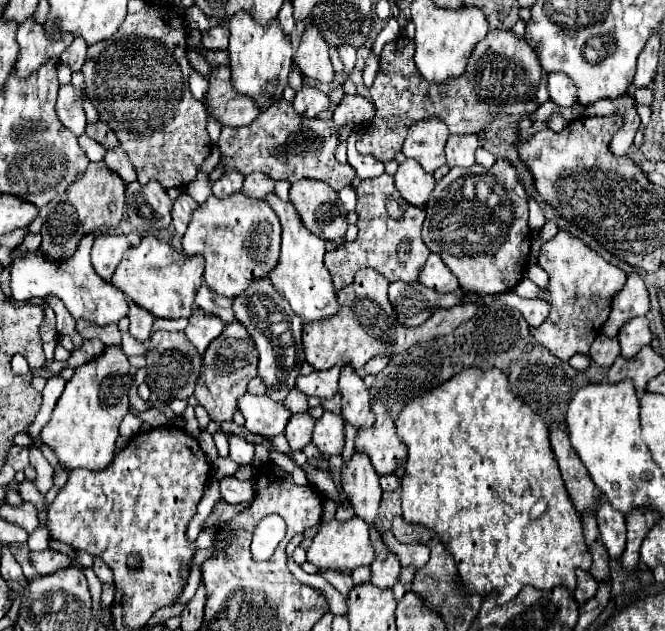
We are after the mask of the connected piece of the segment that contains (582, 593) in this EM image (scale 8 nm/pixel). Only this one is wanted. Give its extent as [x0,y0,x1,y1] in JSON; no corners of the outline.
[574,569,598,605]

